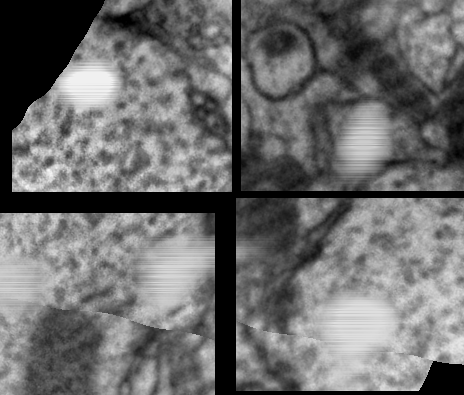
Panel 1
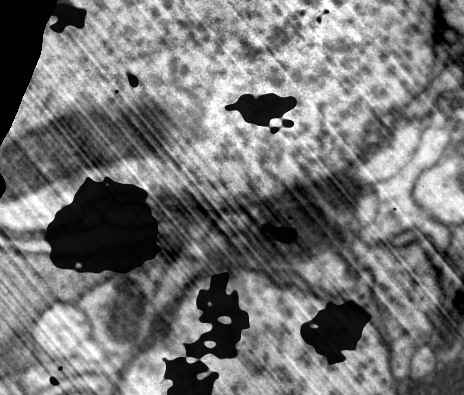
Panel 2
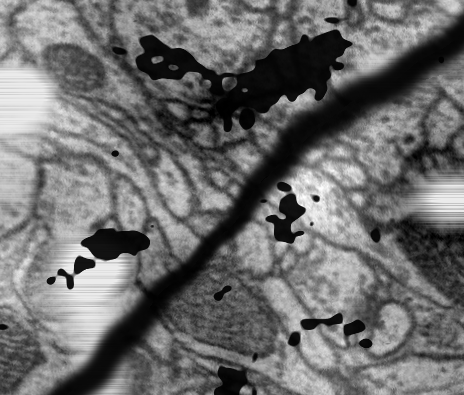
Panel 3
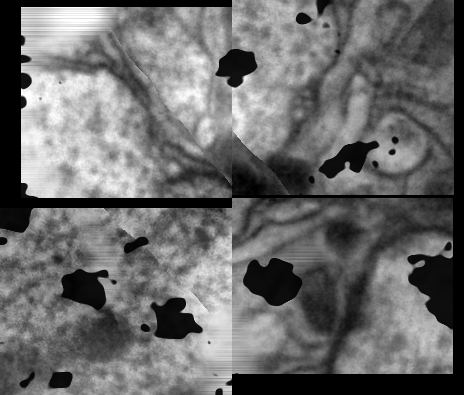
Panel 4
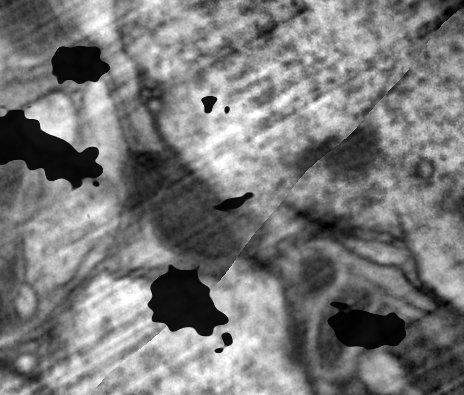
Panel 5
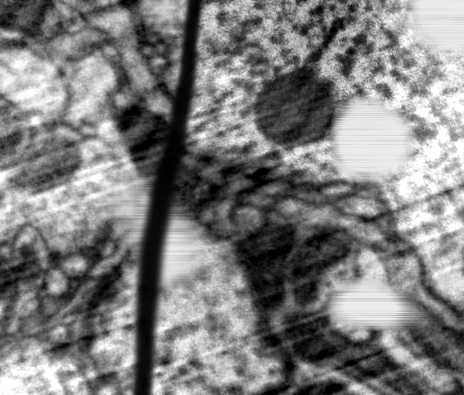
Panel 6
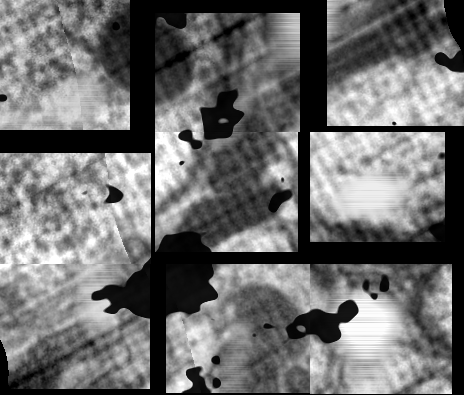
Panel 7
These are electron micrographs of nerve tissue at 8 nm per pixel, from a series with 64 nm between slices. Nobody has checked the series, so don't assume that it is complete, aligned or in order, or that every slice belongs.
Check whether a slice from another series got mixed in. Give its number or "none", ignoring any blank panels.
3

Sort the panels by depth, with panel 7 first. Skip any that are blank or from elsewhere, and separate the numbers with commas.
7, 6, 5, 4, 2, 1

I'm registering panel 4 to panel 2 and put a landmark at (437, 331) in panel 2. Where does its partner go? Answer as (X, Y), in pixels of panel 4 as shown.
(214, 95)

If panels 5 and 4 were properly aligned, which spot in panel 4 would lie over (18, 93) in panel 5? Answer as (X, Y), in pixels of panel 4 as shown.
(434, 117)

